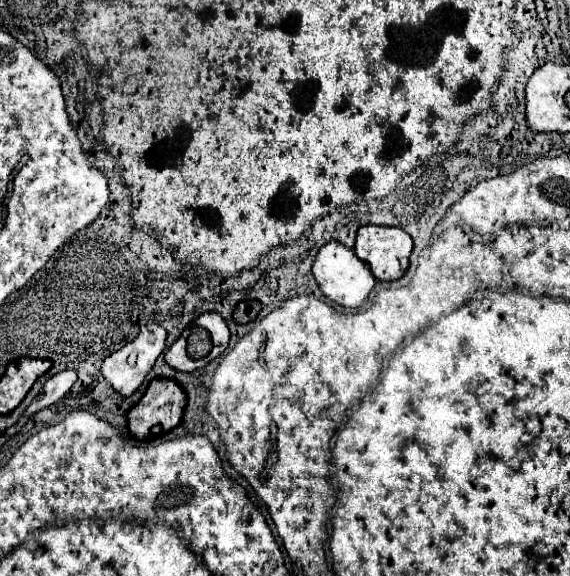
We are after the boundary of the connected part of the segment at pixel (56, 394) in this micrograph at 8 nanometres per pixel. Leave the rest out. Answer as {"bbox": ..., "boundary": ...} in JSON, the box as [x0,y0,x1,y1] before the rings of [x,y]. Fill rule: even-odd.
{"bbox":[38,370,77,408],"boundary":[[[64,370],[52,376],[42,392],[38,396],[42,396],[42,408],[50,402],[58,402],[60,398],[64,398],[70,392],[72,386],[77,380],[77,373],[74,370]]]}

